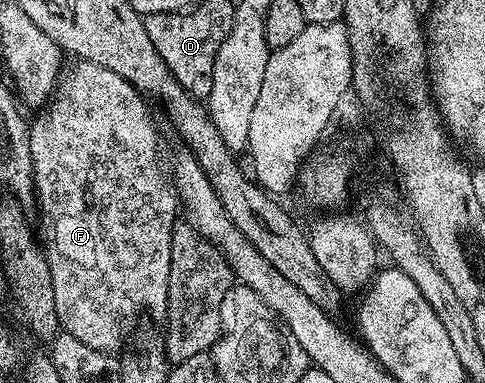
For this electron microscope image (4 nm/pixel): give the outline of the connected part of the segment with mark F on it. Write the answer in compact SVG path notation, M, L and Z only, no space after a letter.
M79 60L62 73L61 79L49 101L38 113L39 116L30 125L31 153L33 154L33 170L35 171L34 199L39 199L39 208L43 211L43 224L47 227L51 277L53 278L53 300L57 302L57 318L59 327L64 332L73 334L73 338L85 342L85 346L93 346L93 350L101 350L112 354L127 340L127 335L135 328L135 319L142 312L152 312L159 318L167 314L167 291L169 290L169 258L173 230L180 215L181 205L175 191L175 181L169 171L169 164L163 161L163 144L159 141L159 128L147 109L148 101L143 93L138 92L121 74L113 74L113 70L105 70L105 66L97 66L88 60Z

